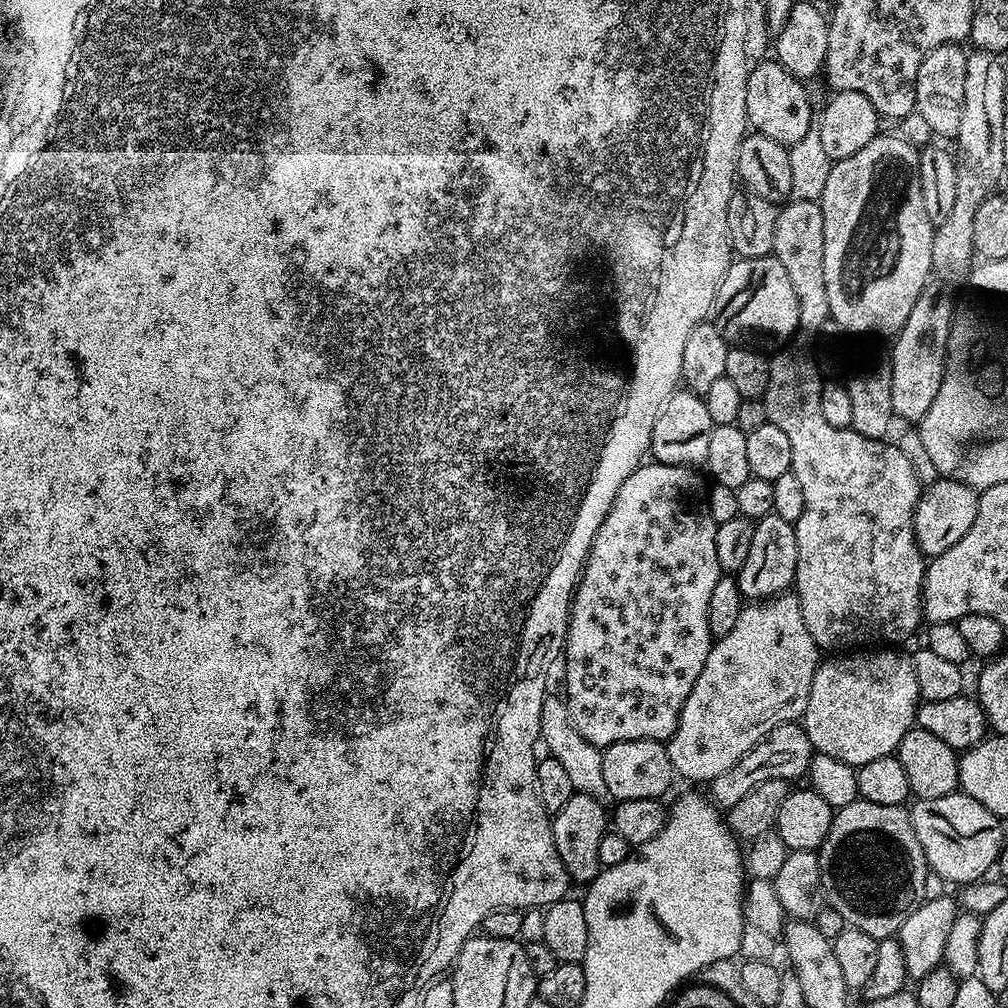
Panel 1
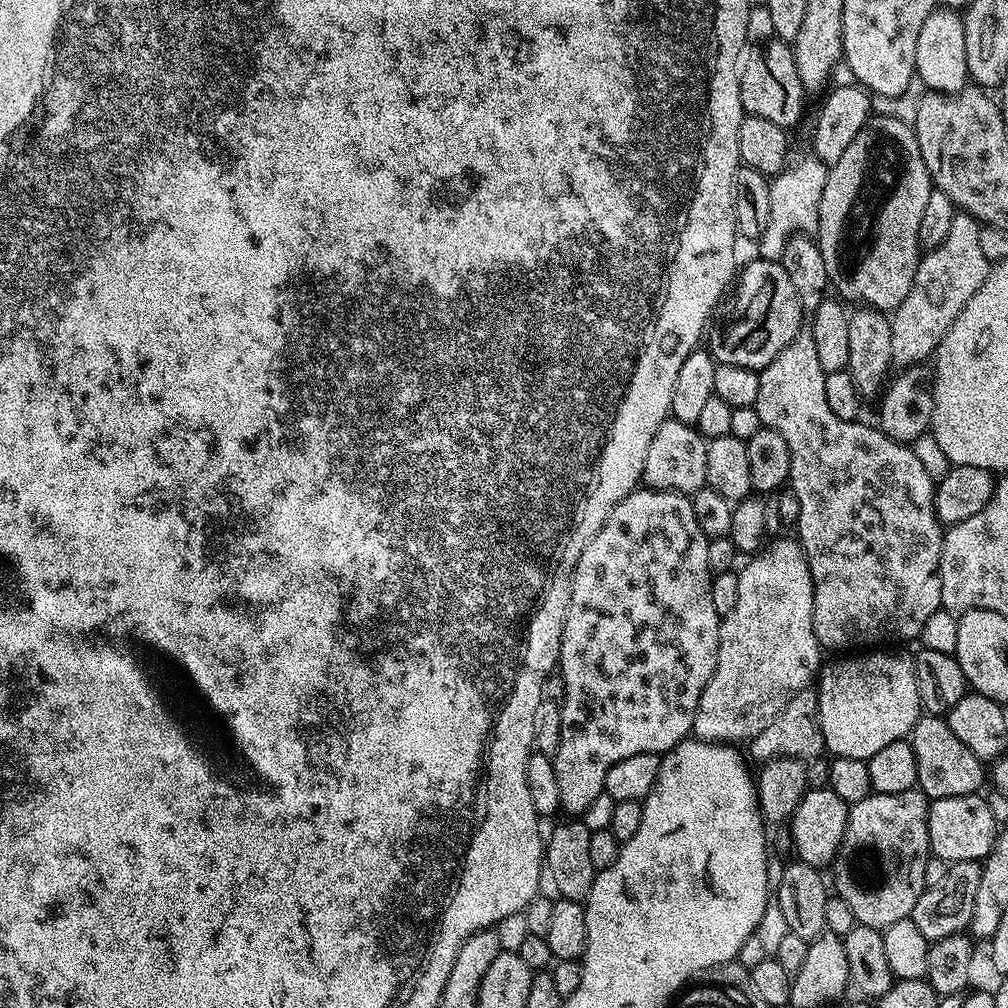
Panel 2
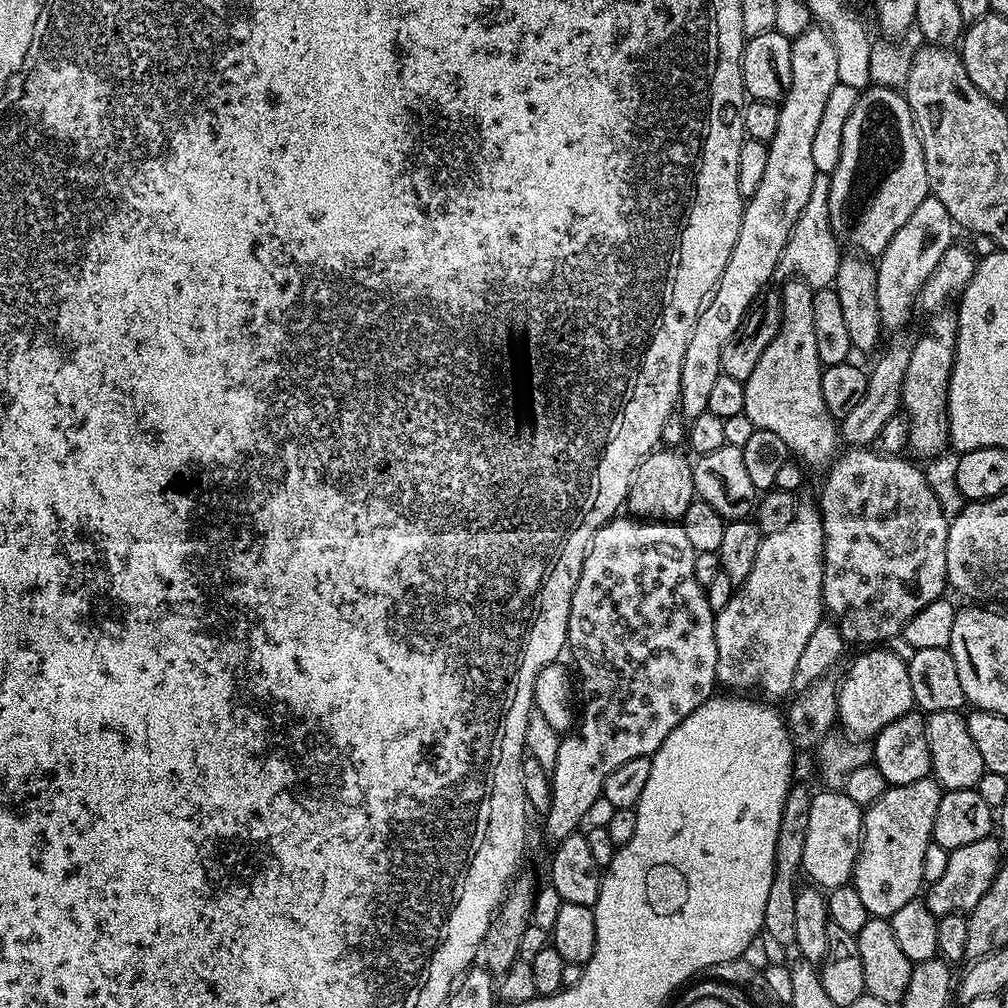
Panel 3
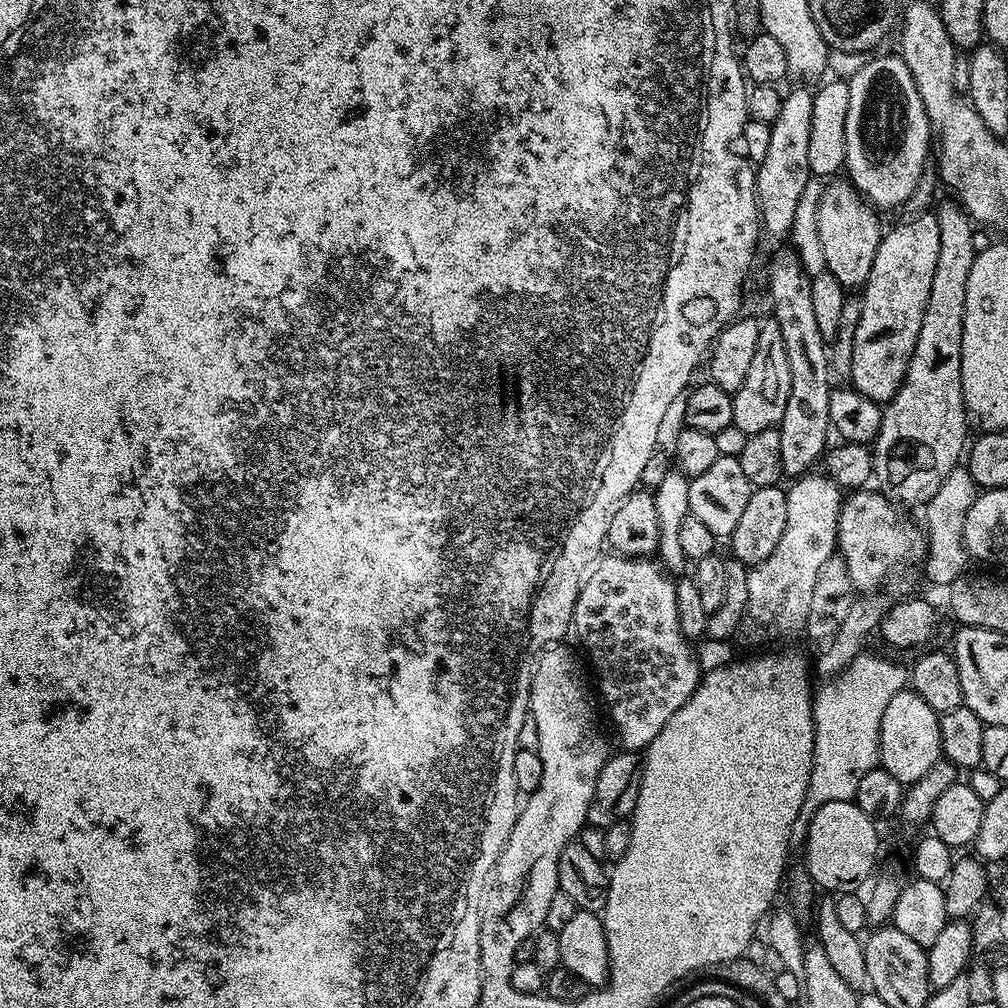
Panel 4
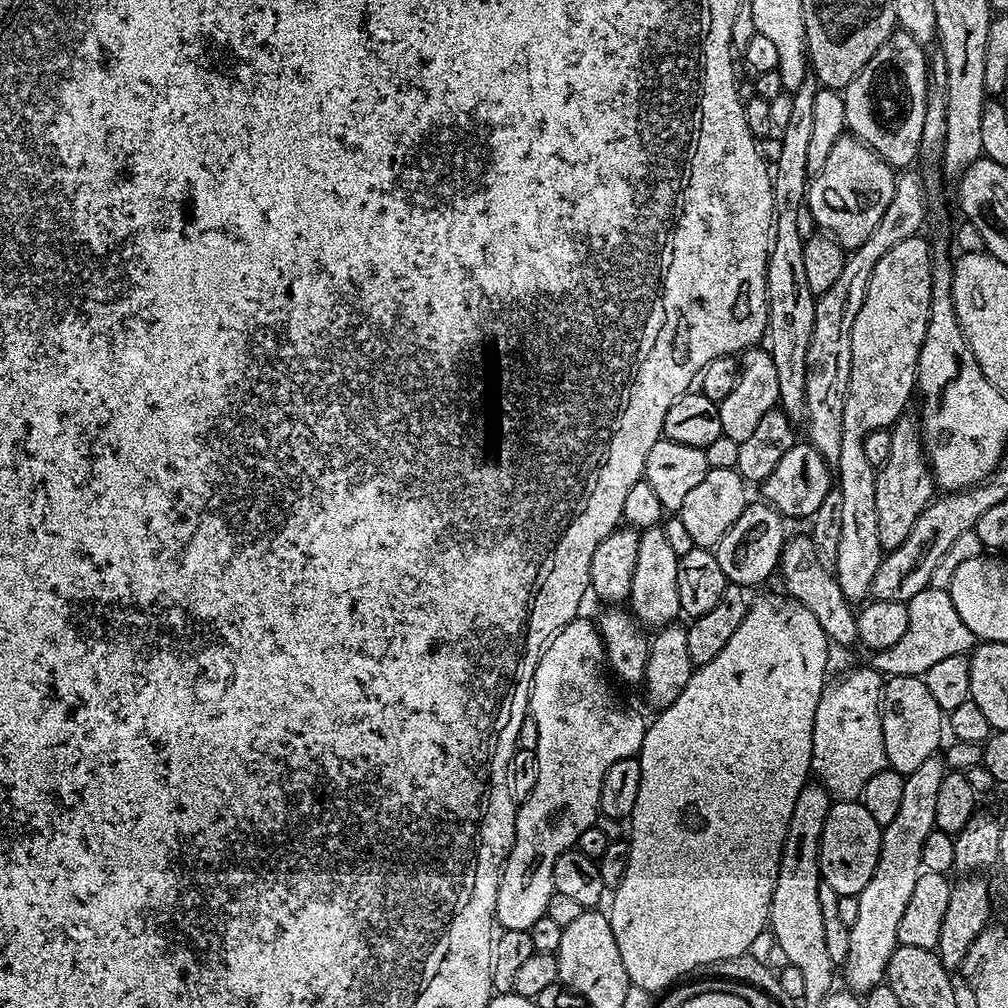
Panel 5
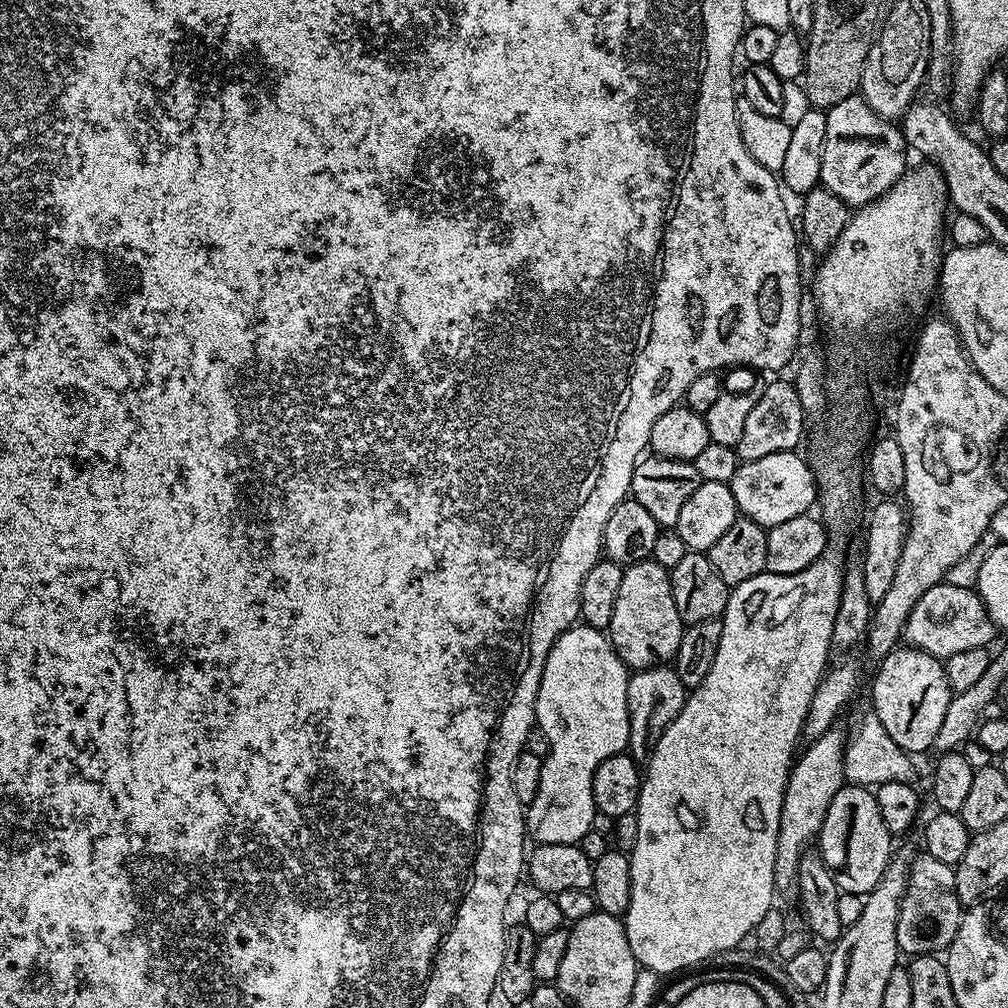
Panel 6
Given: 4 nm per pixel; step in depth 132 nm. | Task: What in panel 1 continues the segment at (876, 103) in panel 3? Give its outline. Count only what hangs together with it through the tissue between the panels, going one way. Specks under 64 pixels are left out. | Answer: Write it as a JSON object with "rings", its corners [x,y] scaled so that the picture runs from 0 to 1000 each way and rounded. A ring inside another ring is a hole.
{"rings":[[[871,133],[851,153],[843,153],[843,157],[835,157],[828,160],[823,169],[823,177],[819,177],[819,185],[813,196],[815,208],[815,268],[819,272],[819,296],[823,300],[823,317],[830,321],[832,328],[837,331],[846,329],[849,333],[881,333],[892,329],[893,325],[903,315],[903,308],[907,308],[907,300],[915,292],[915,288],[926,277],[927,267],[925,257],[927,256],[927,232],[928,225],[919,212],[919,200],[915,200],[915,181],[913,180],[913,151],[901,139],[893,135],[877,135]]]}

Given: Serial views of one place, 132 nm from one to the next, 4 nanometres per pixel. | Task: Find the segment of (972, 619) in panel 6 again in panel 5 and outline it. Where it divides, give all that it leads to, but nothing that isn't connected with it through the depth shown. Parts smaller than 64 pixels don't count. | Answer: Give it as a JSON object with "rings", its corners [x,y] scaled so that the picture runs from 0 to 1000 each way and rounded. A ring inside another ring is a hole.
{"rings":[[[917,583],[900,595],[903,617],[899,621],[899,629],[887,637],[887,641],[877,643],[874,647],[864,648],[863,659],[874,671],[911,671],[916,672],[927,657],[934,653],[942,653],[945,649],[955,651],[963,648],[969,638],[967,629],[954,617],[950,605],[946,605],[946,597],[942,589],[935,584]]]}

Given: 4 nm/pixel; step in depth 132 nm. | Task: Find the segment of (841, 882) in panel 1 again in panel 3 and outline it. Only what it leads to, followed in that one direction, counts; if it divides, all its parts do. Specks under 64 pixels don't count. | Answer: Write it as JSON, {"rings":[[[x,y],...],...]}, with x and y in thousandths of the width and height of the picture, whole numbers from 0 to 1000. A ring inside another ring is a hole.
{"rings":[[[922,769],[911,772],[911,776],[882,780],[871,796],[856,803],[857,824],[843,876],[851,883],[862,910],[884,911],[899,895],[914,888],[919,877],[915,855],[921,837],[925,836],[927,808],[931,808],[931,796],[936,791],[933,778]]]}

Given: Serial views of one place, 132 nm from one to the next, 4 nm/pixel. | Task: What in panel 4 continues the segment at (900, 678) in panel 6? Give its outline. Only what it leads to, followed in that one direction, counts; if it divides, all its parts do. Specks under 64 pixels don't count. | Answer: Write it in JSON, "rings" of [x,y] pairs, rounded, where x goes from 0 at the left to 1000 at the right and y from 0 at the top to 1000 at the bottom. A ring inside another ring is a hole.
{"rings":[[[898,685],[887,688],[879,699],[879,708],[875,708],[875,724],[873,725],[873,757],[895,779],[906,778],[927,760],[927,756],[935,753],[933,744],[933,711],[911,688]]]}

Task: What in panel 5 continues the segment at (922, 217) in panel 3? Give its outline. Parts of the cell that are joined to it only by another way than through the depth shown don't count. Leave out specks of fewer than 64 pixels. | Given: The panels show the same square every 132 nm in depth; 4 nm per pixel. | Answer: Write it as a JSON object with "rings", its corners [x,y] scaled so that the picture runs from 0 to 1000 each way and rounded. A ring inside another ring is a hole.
{"rings":[[[910,232],[879,249],[867,265],[858,288],[858,299],[847,316],[846,365],[835,410],[835,437],[828,467],[836,491],[835,526],[831,537],[827,570],[842,597],[862,594],[868,569],[875,555],[871,538],[870,465],[859,455],[857,436],[872,425],[884,426],[893,416],[901,396],[910,388],[909,364],[913,344],[923,319],[925,248],[920,237]]]}

